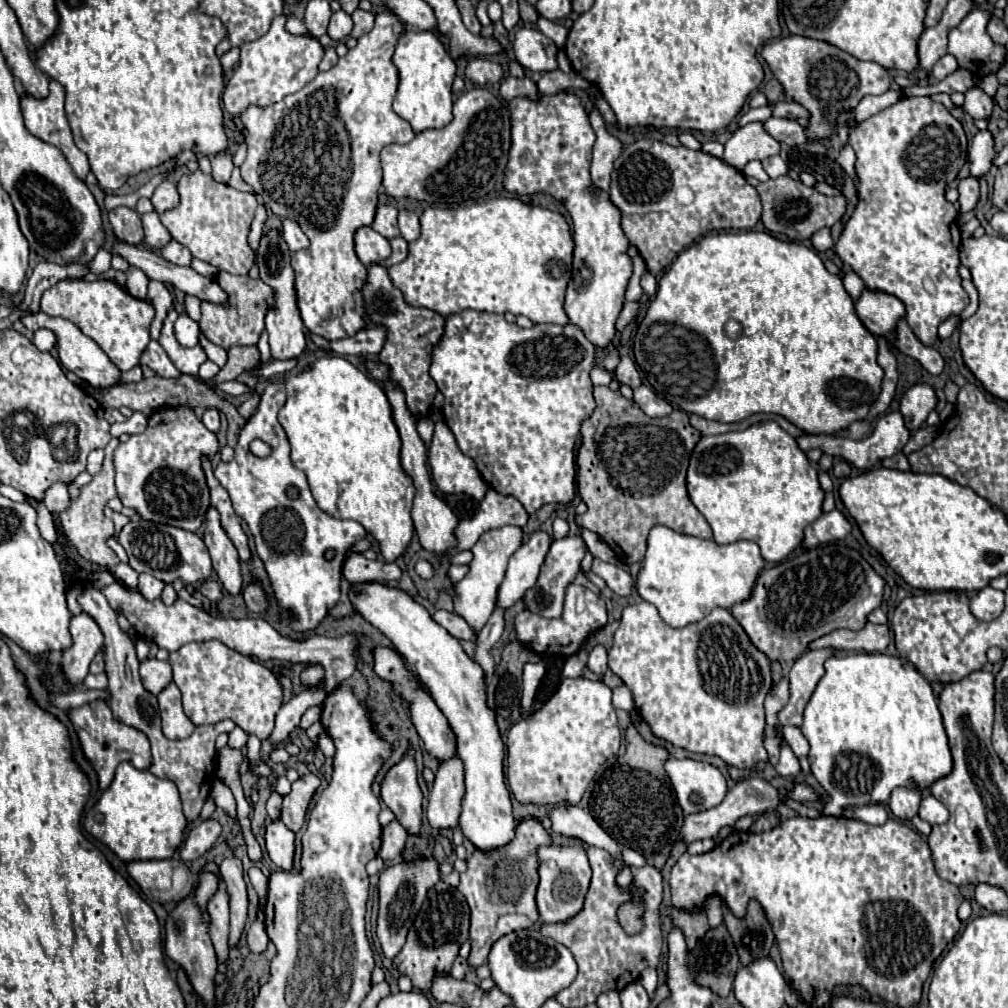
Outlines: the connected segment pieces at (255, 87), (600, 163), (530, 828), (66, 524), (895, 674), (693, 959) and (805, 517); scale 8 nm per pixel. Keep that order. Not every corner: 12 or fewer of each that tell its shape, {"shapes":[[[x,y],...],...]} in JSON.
{"shapes":[[[275,17],[243,43],[223,107],[271,105],[319,73],[323,47]],[[597,107],[589,121],[597,141],[593,145],[591,179],[607,191],[613,163],[623,143],[607,131]],[[541,823],[501,853],[475,851],[457,889],[471,907],[469,965],[539,921]],[[104,448],[101,471],[81,487],[61,529],[79,555],[103,567],[119,565],[107,545],[113,523],[103,507],[117,495],[113,451]],[[833,655],[801,725],[825,815],[953,759],[905,659]],[[725,925],[707,929],[687,957],[701,987],[727,997],[739,955]],[[773,421],[701,437],[687,489],[715,543],[783,561],[823,513]]]}

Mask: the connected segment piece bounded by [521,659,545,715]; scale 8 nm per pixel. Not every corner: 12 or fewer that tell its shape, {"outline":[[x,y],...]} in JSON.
{"outline":[[545,661],[523,665],[523,713],[529,713]]}

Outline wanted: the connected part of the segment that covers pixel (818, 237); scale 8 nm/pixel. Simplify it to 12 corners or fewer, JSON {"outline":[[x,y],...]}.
{"outline":[[829,229],[815,231],[811,245],[817,251],[833,247]]}

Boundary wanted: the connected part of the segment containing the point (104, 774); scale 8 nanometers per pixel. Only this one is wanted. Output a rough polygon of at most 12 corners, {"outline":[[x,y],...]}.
{"outline":[[103,699],[67,711],[105,791],[121,761],[149,769],[141,731]]}

